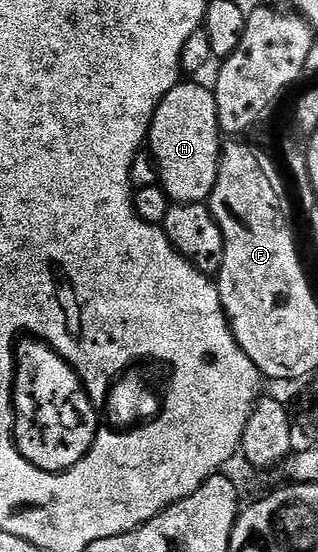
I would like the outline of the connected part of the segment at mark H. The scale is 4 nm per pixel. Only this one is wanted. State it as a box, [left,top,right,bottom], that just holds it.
[148,81,224,203]

